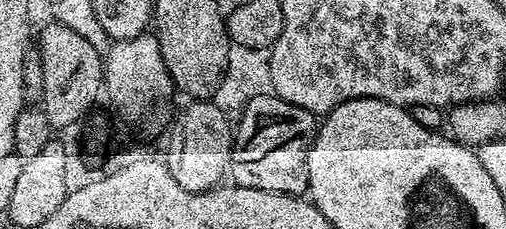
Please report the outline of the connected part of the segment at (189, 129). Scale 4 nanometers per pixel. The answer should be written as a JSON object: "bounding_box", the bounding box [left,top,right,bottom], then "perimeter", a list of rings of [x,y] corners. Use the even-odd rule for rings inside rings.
{"bounding_box":[166,100,234,192],"perimeter":[[[197,100],[188,102],[188,105],[181,110],[180,113],[171,121],[172,133],[168,136],[168,156],[166,155],[166,163],[170,174],[174,174],[178,186],[182,186],[182,190],[190,190],[191,192],[210,192],[213,191],[221,183],[223,176],[227,177],[230,172],[232,162],[232,141],[234,139],[233,121],[228,121],[228,116],[222,109],[216,105],[216,102],[207,100]]]}

